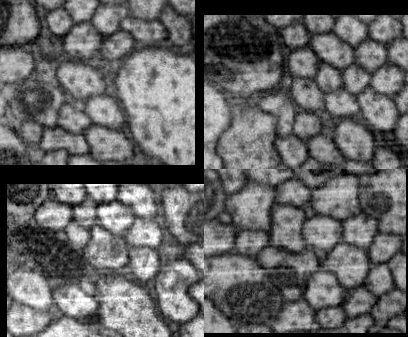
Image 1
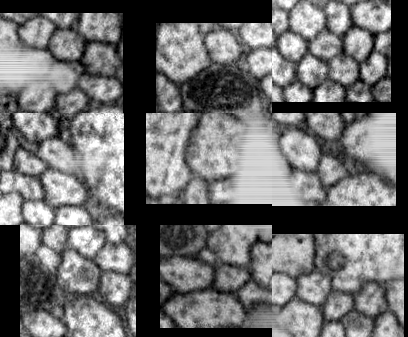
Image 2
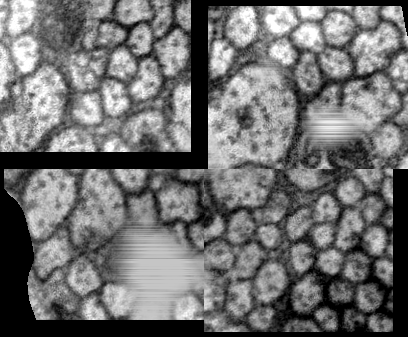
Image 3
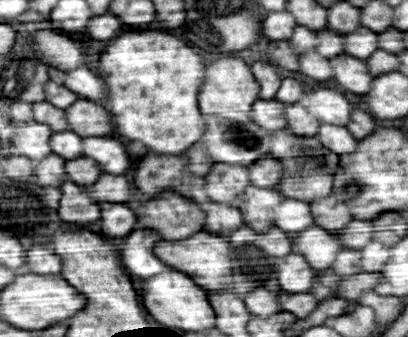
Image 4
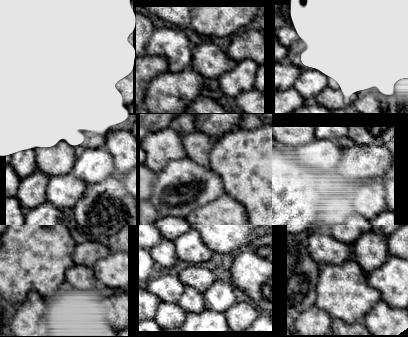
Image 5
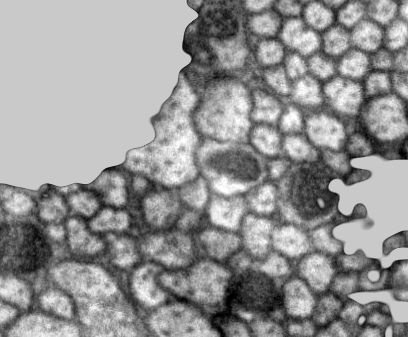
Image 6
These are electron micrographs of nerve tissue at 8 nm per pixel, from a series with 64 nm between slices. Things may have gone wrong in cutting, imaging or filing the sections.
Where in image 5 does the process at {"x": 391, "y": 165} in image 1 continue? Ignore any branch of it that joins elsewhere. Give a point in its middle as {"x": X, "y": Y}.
{"x": 81, "y": 278}

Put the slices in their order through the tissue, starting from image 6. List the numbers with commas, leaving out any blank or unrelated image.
6, 5, 4, 3, 2, 1

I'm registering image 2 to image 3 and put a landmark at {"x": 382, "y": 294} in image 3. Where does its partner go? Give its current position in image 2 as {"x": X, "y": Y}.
{"x": 342, "y": 56}

